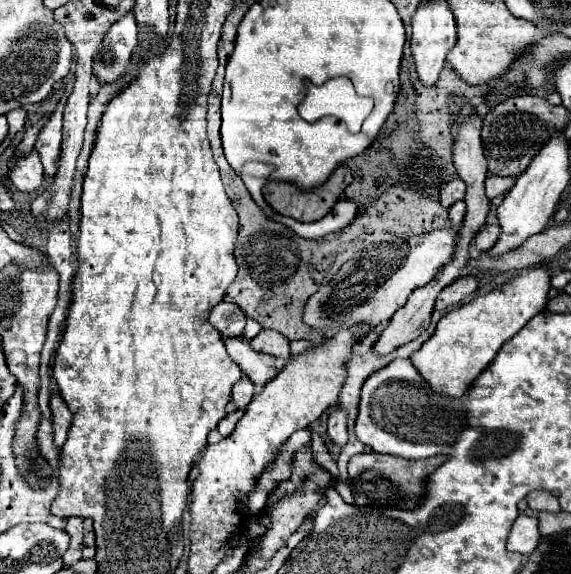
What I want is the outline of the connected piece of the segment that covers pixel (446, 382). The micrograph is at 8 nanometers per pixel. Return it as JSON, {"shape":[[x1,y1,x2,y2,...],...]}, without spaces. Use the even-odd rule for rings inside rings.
{"shape":[[531,267,503,287,497,287,487,295,479,295,475,301,447,313,437,323,435,333,409,357,433,393,453,399,463,397,477,375,493,361,501,345,547,307,549,279,551,273,547,267]]}

